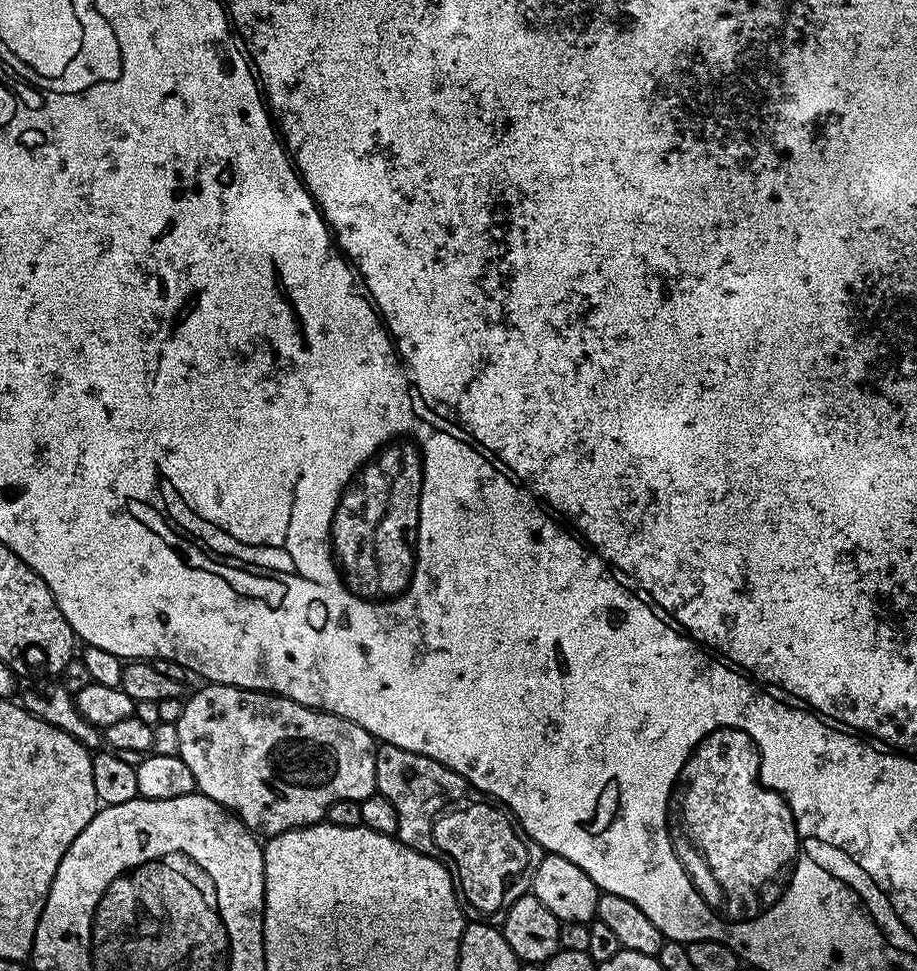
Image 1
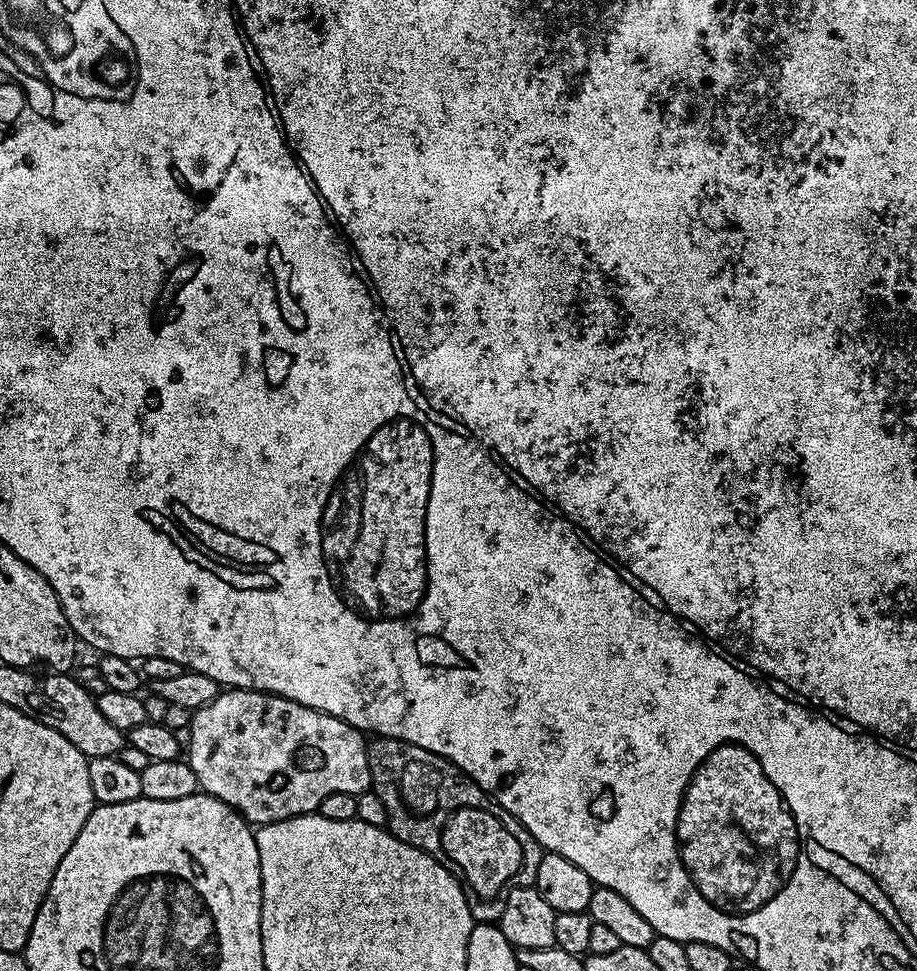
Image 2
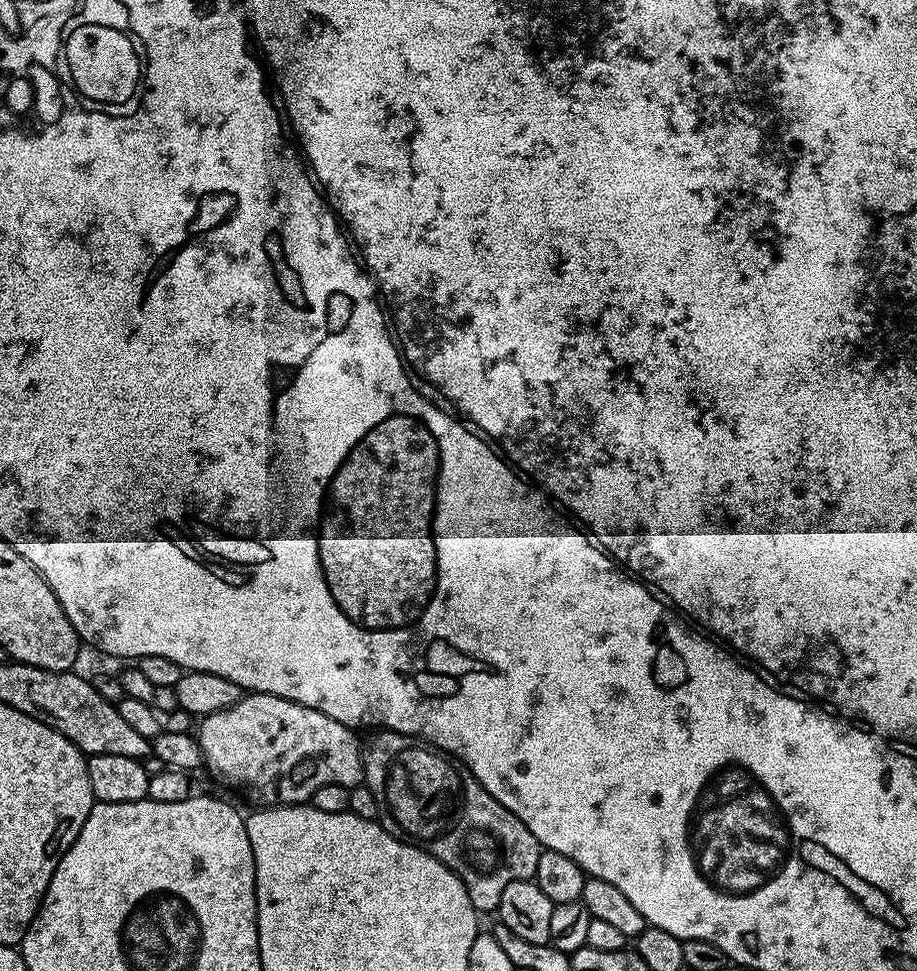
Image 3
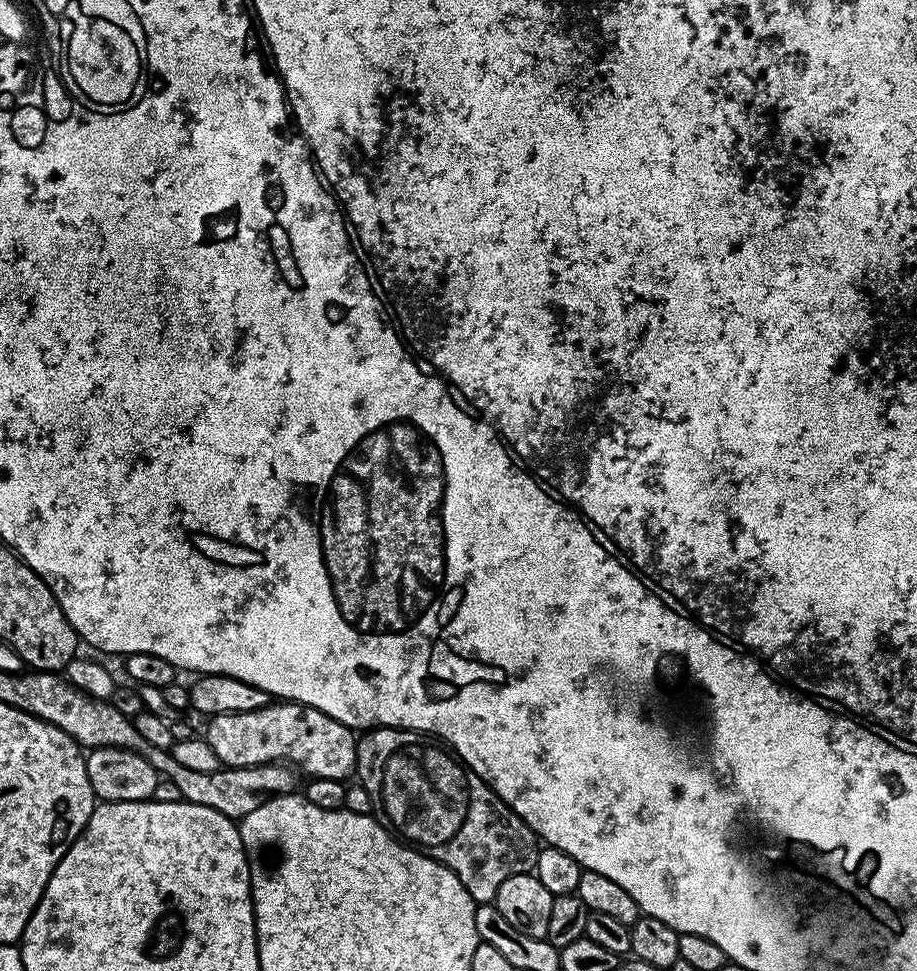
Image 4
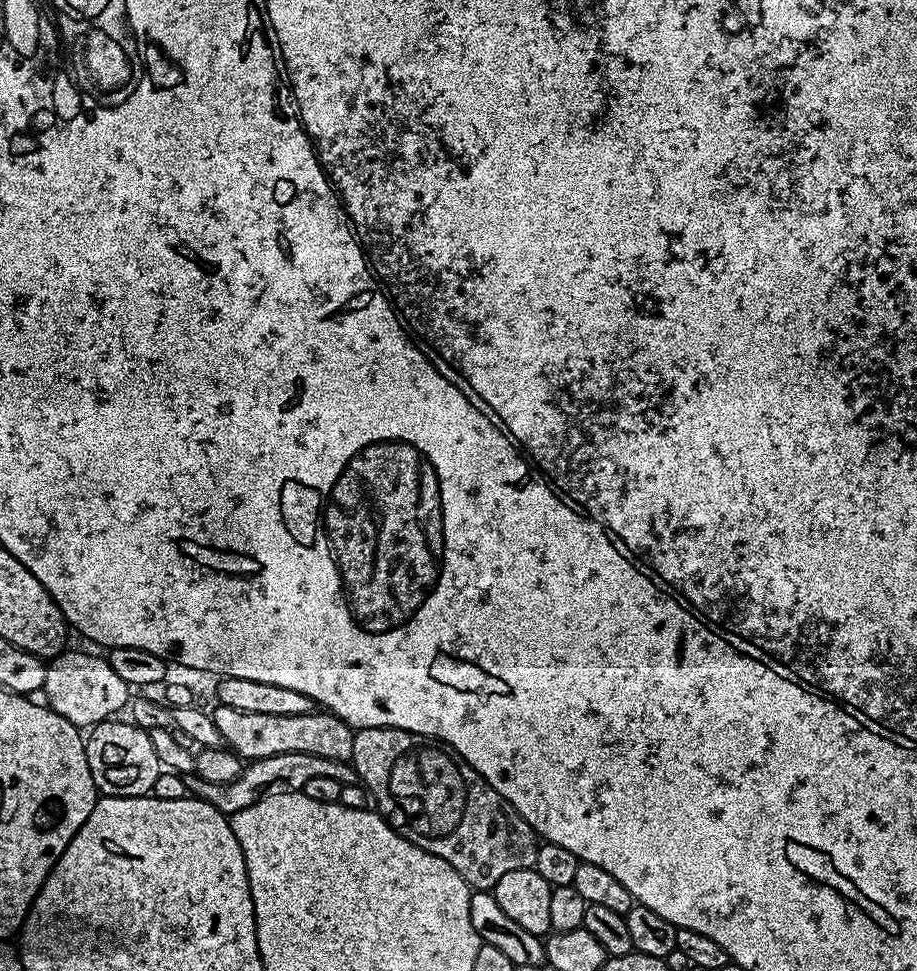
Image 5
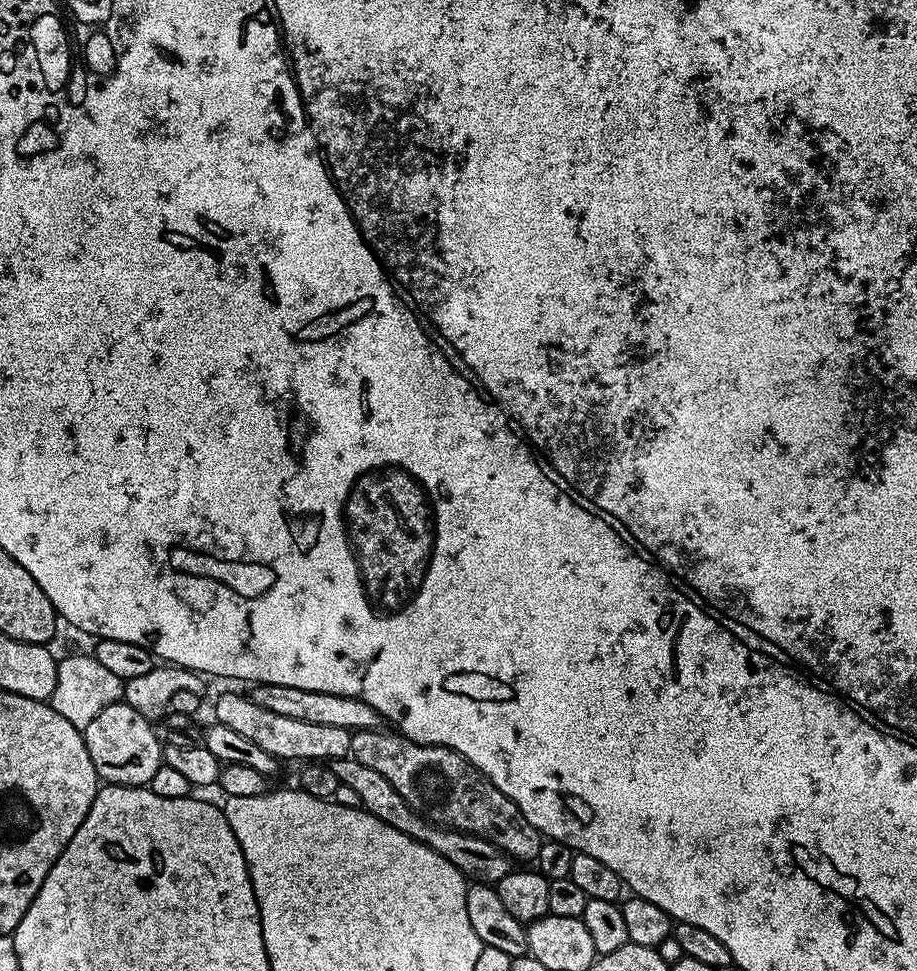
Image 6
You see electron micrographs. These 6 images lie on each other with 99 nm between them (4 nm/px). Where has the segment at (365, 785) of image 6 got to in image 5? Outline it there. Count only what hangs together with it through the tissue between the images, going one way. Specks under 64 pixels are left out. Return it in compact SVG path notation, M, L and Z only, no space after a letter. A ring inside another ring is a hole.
M301 752L274 754L261 760L245 763L242 774L234 778L234 782L211 784L192 774L187 777L186 783L193 797L206 801L209 806L218 809L219 812L231 814L238 810L246 810L246 806L254 806L254 802L262 802L262 798L270 798L274 794L302 792L306 782L314 778L334 778L334 782L342 786L360 784L360 775L352 769L349 761L318 758L318 754L302 754Z

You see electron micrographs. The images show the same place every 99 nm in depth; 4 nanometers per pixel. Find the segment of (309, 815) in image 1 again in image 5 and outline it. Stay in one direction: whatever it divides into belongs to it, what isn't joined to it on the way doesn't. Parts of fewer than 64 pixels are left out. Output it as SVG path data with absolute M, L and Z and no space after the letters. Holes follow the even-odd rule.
M220 704L211 709L212 720L218 728L221 741L237 756L245 761L261 760L274 754L301 752L318 754L318 758L351 761L354 730L345 720L339 720L327 710L317 710L310 714L246 714L230 706Z

